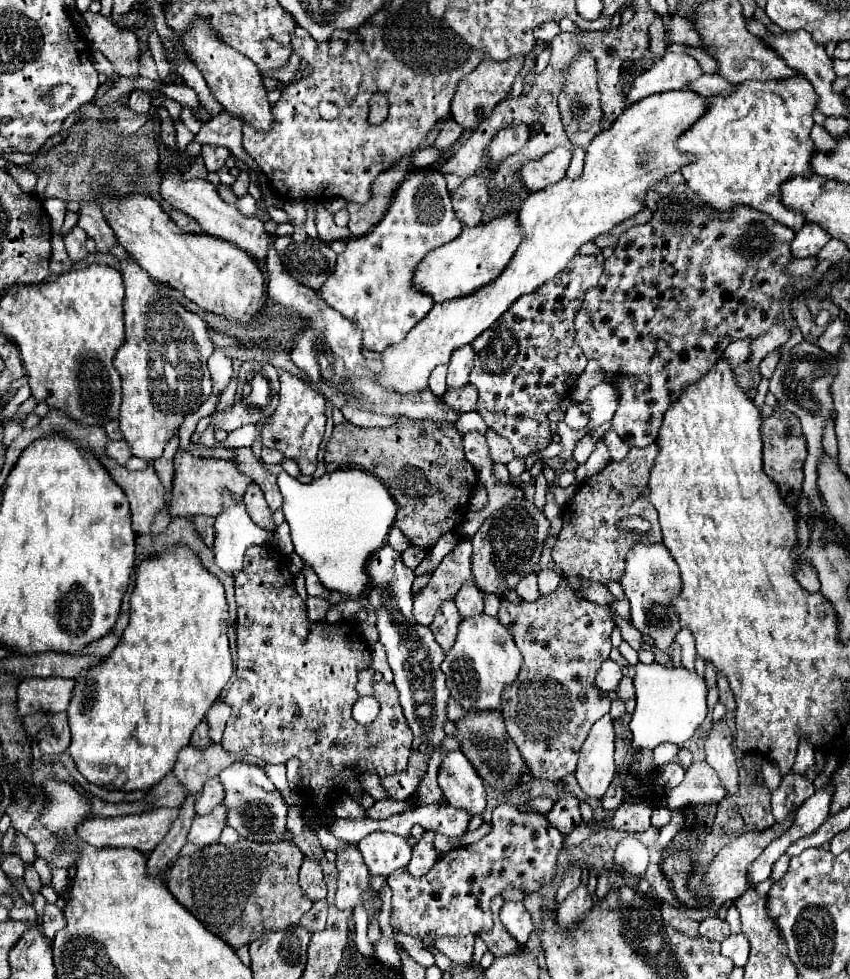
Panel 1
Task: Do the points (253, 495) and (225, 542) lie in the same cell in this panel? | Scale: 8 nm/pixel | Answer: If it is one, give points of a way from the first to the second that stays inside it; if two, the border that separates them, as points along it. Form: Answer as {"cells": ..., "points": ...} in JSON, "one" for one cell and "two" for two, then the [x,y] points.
{"cells":"two","points":[[243,501],[246,510],[250,515],[250,518],[258,526],[261,526],[262,528],[264,528],[264,530],[267,530],[269,533],[272,534]]}

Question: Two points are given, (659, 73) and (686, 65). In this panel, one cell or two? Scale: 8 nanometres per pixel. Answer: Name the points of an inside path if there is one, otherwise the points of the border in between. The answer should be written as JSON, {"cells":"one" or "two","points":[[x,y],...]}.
{"cells":"one","points":[[677,59],[687,60]]}

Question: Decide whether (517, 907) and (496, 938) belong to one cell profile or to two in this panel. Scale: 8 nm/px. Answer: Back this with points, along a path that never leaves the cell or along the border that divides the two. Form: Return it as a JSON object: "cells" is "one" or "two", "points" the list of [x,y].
{"cells":"two","points":[[505,901],[500,912],[500,920],[502,921],[502,924],[506,927],[506,930],[508,930],[508,932],[521,945],[524,946]]}

